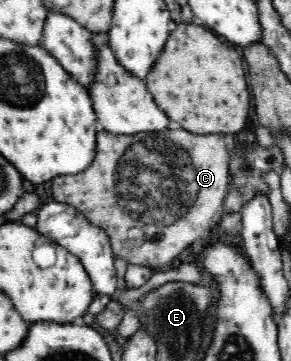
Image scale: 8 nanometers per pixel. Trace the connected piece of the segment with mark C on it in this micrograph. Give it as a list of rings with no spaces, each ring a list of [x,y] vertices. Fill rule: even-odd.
[[[100,129],[96,134],[96,146],[96,158],[86,172],[52,179],[53,200],[73,205],[94,226],[104,230],[110,239],[113,256],[126,264],[138,264],[153,270],[177,264],[181,252],[214,226],[223,208],[230,178],[229,162],[233,160],[224,138],[218,134],[190,134],[186,130],[122,135]]]

